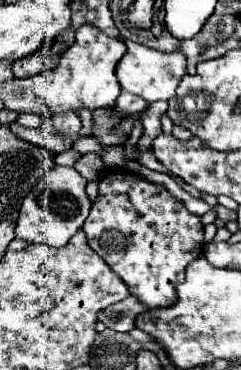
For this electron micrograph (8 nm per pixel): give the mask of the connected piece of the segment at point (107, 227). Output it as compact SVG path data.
M113 169L99 181L91 215L83 225L89 247L115 271L147 309L171 307L177 299L175 283L185 279L185 267L203 255L203 223L187 211L163 185L141 179L127 169Z

